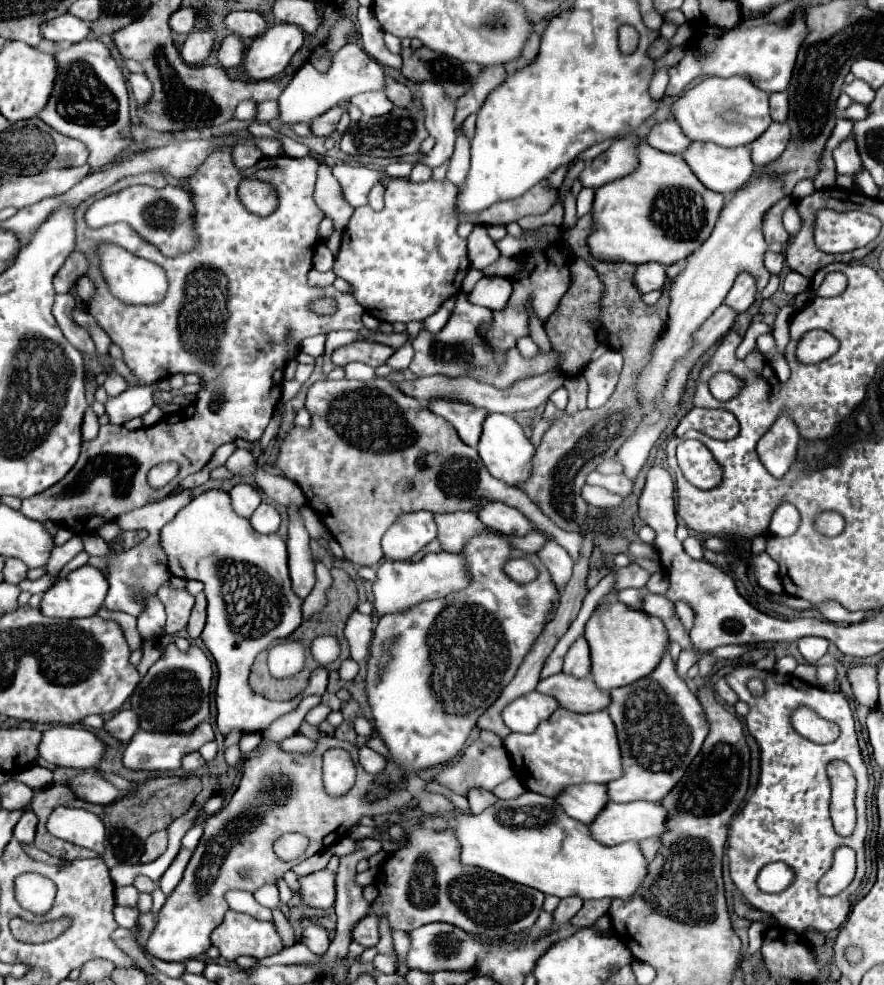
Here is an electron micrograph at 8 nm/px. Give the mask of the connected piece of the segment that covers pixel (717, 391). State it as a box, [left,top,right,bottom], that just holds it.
[709,372,743,400]

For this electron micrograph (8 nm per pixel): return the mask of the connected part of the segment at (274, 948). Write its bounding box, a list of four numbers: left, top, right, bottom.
[211,910,283,962]

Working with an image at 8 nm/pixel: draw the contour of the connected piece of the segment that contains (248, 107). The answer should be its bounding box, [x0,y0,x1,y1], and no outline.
[235,102,255,122]

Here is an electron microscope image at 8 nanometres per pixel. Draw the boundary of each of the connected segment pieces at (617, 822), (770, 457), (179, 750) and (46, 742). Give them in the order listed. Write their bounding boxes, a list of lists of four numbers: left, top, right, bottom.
[[589,802,667,846],[757,414,801,478],[123,722,213,770],[39,726,107,770]]

